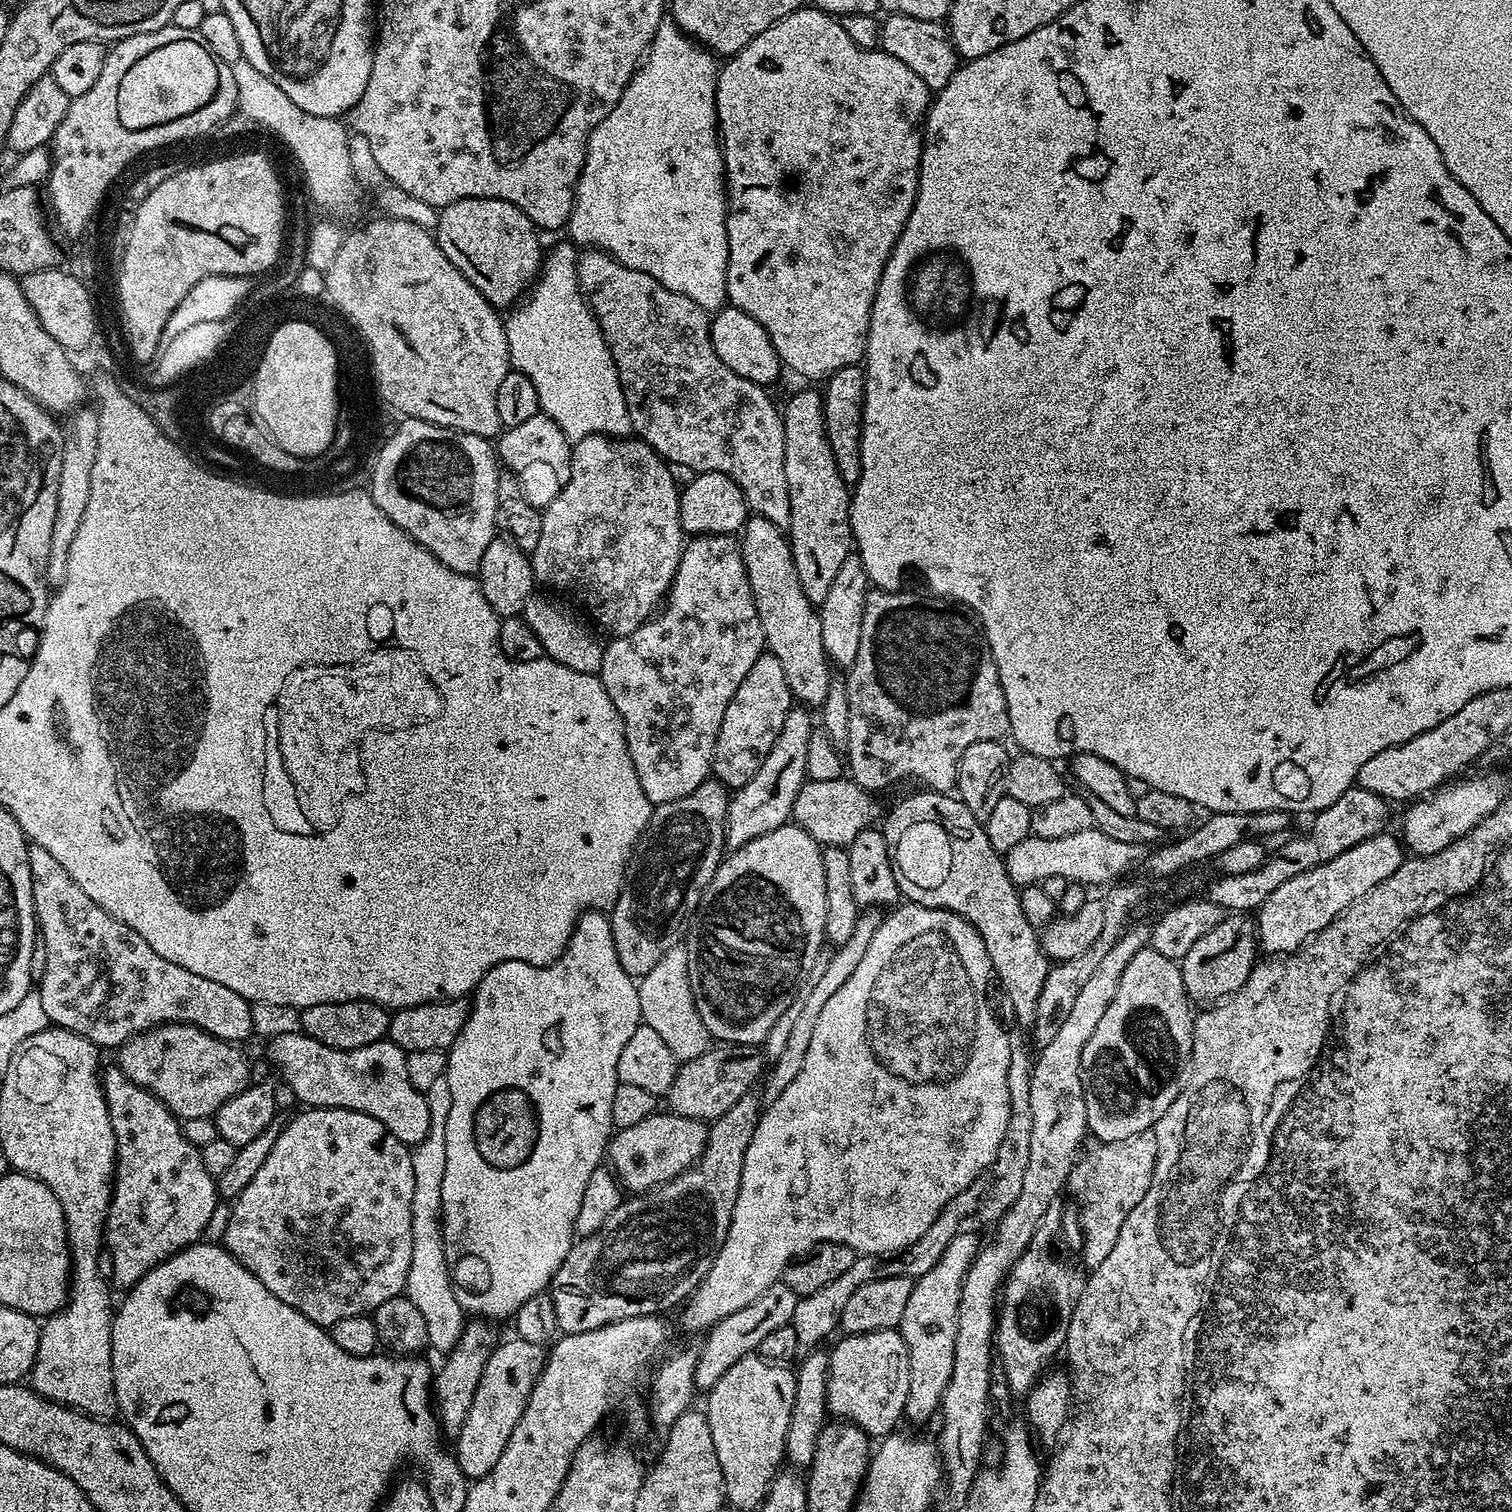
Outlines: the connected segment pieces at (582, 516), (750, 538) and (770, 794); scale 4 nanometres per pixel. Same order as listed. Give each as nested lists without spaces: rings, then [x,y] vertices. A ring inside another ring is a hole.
[[[582,437],[572,444],[570,482],[543,509],[542,538],[530,554],[532,573],[545,589],[575,601],[601,629],[612,632],[608,634],[629,636],[661,607],[685,543],[686,533],[680,526],[680,488],[670,476],[668,461],[639,438]]]
[[[749,515],[742,529],[740,552],[744,555],[746,574],[754,594],[754,606],[758,610],[767,651],[782,662],[793,701],[812,710],[819,709],[826,702],[834,674],[828,670],[830,661],[822,646],[820,613],[817,605],[812,604],[802,590],[785,529],[774,526],[774,522],[766,522],[766,518],[761,516]]]
[[[793,706],[788,711],[778,738],[774,738],[774,746],[770,746],[770,754],[766,754],[766,762],[758,766],[758,774],[754,774],[754,778],[750,778],[746,786],[735,789],[728,801],[725,849],[735,850],[746,846],[746,842],[754,842],[754,838],[762,838],[762,834],[770,834],[770,830],[778,830],[778,826],[791,821],[794,798],[798,798],[798,790],[802,790],[808,779],[806,750],[810,746],[810,734],[813,730],[814,716],[807,707]]]

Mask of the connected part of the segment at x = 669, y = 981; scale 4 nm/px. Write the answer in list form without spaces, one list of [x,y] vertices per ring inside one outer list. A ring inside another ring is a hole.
[[[684,946],[666,950],[666,954],[658,958],[654,970],[638,980],[641,1021],[648,1024],[650,1030],[655,1030],[666,1046],[670,1046],[670,1054],[674,1054],[677,1062],[698,1058],[710,1047],[708,1031],[706,1026],[702,1026],[702,1018],[692,997],[694,981],[688,977],[689,955],[689,949],[684,949]]]

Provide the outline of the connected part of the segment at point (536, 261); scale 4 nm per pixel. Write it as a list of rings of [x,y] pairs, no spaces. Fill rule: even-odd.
[[[462,198],[458,202],[450,202],[445,208],[439,209],[434,235],[442,254],[446,254],[446,258],[458,266],[463,276],[497,310],[511,309],[529,291],[530,285],[541,273],[542,251],[540,252],[540,240],[536,237],[538,229],[525,212],[505,200]]]

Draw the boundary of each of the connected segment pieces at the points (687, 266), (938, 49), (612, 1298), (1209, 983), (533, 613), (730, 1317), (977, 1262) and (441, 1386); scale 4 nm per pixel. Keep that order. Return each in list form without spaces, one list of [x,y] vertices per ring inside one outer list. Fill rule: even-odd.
[[[662,22],[652,39],[652,45],[631,82],[622,90],[622,98],[618,98],[618,106],[594,126],[590,134],[590,142],[586,150],[584,165],[576,183],[576,197],[572,203],[572,213],[566,225],[571,243],[576,246],[587,246],[613,256],[622,266],[630,266],[630,270],[642,270],[642,274],[650,274],[666,290],[674,290],[674,294],[686,294],[690,302],[698,302],[705,312],[715,314],[728,304],[726,290],[726,266],[728,265],[728,235],[726,234],[726,218],[728,217],[728,194],[724,179],[724,156],[720,152],[720,133],[716,119],[716,78],[718,75],[718,60],[702,44],[696,43],[686,35],[674,22]]]
[[[897,12],[885,15],[880,26],[879,47],[898,58],[898,62],[910,66],[930,90],[945,88],[958,67],[958,53],[952,35],[939,20],[923,20]]]
[[[749,1094],[738,1098],[738,1102],[734,1102],[726,1114],[711,1121],[704,1152],[692,1167],[651,1192],[625,1199],[618,1210],[606,1218],[602,1230],[573,1243],[570,1254],[566,1254],[550,1285],[556,1326],[561,1333],[582,1334],[586,1330],[598,1330],[598,1326],[622,1322],[626,1318],[660,1316],[670,1311],[675,1304],[680,1306],[687,1301],[703,1282],[730,1230],[734,1202],[742,1182],[746,1146],[750,1146],[750,1138],[754,1138],[761,1111],[762,1100],[759,1095]]]
[[[1248,914],[1225,915],[1224,920],[1218,922],[1214,930],[1210,930],[1210,934],[1198,938],[1198,942],[1194,942],[1194,946],[1190,946],[1190,950],[1186,950],[1184,957],[1178,961],[1189,1001],[1196,1003],[1197,1000],[1198,1003],[1204,1004],[1200,1006],[1215,1006],[1234,995],[1248,981],[1252,969],[1256,967],[1258,963],[1256,952],[1258,953],[1258,937],[1255,919]]]
[[[544,590],[533,591],[532,596],[526,598],[522,615],[530,630],[538,634],[538,642],[542,642],[544,656],[547,659],[558,662],[562,666],[570,666],[570,670],[599,673],[605,645],[602,640],[600,644],[599,638],[596,637],[597,629],[567,599]]]
[[[777,1282],[774,1286],[769,1286],[764,1293],[758,1294],[758,1298],[750,1302],[750,1306],[742,1306],[742,1310],[734,1310],[734,1314],[726,1314],[726,1318],[707,1329],[703,1337],[704,1345],[696,1352],[694,1382],[697,1389],[707,1390],[714,1387],[718,1378],[722,1378],[722,1374],[726,1374],[726,1370],[730,1370],[734,1362],[738,1362],[743,1356],[753,1355],[759,1349],[762,1338],[768,1337],[773,1330],[778,1330],[781,1326],[791,1324],[797,1299],[790,1286]]]
[[[1147,923],[1135,924],[1125,927],[1124,934],[1118,938],[1118,942],[1114,942],[1114,947],[1102,957],[1102,962],[1094,969],[1086,986],[1082,986],[1081,992],[1078,993],[1078,999],[1070,1009],[1066,1022],[1062,1022],[1062,1026],[1058,1029],[1057,1036],[1052,1039],[1050,1046],[1039,1049],[1040,1057],[1038,1055],[1035,1057],[1030,1078],[1031,1117],[1034,1118],[1034,1126],[1030,1143],[1030,1162],[1027,1163],[1027,1171],[1023,1176],[1022,1190],[1019,1191],[1019,1197],[1015,1199],[1014,1206],[1011,1206],[1005,1216],[995,1224],[996,1237],[993,1238],[992,1244],[983,1245],[964,1279],[962,1298],[958,1302],[958,1334],[954,1338],[954,1370],[940,1403],[940,1412],[942,1417],[944,1416],[944,1421],[940,1424],[940,1440],[938,1439],[942,1472],[946,1477],[946,1487],[943,1489],[944,1500],[956,1510],[963,1509],[964,1501],[968,1499],[968,1492],[976,1481],[976,1473],[982,1468],[980,1459],[984,1456],[984,1435],[988,1432],[988,1404],[990,1405],[994,1383],[992,1368],[994,1372],[996,1318],[998,1305],[1002,1300],[1004,1280],[1014,1266],[1014,1262],[1018,1262],[1020,1255],[1030,1246],[1030,1238],[1034,1238],[1046,1210],[1050,1210],[1050,1206],[1057,1203],[1056,1195],[1065,1191],[1068,1176],[1077,1162],[1076,1151],[1079,1150],[1084,1136],[1089,1135],[1086,1098],[1082,1090],[1080,1073],[1082,1050],[1086,1050],[1086,1042],[1090,1042],[1098,1022],[1102,1019],[1102,1014],[1106,1014],[1110,1002],[1114,1002],[1114,994],[1118,994],[1118,982],[1122,982],[1122,970],[1126,970],[1130,958],[1134,958],[1138,950],[1149,947],[1152,938],[1151,927]]]
[[[488,1322],[465,1323],[458,1346],[443,1357],[444,1365],[435,1373],[434,1407],[445,1437],[455,1438],[462,1430],[462,1422],[466,1422],[470,1402],[474,1402],[474,1390],[478,1390],[478,1380],[482,1378],[482,1370],[486,1370],[486,1362],[498,1343],[492,1328],[495,1327]]]

